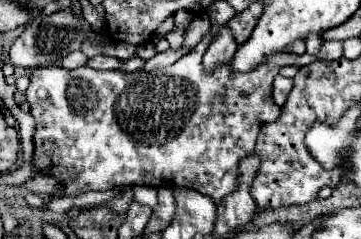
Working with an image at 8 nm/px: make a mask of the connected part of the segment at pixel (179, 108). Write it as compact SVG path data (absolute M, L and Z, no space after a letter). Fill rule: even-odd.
M205 34L203 40L189 54L185 54L181 60L177 60L173 66L167 66L163 70L153 70L153 72L145 72L145 70L137 70L137 72L113 70L113 72L109 72L109 70L93 70L89 66L79 66L75 70L67 70L67 68L61 68L61 66L43 66L43 68L33 70L31 72L31 84L29 84L25 94L27 94L27 102L31 106L31 114L33 114L35 122L37 122L37 130L35 130L35 166L41 170L41 174L49 174L49 176L59 178L65 184L63 194L67 194L67 196L75 196L75 194L81 194L81 192L87 192L87 190L109 190L113 186L135 186L135 184L137 186L155 186L155 188L183 186L183 188L193 188L193 190L213 198L215 206L219 206L221 200L227 194L237 190L239 176L241 176L239 174L239 162L253 152L261 124L263 122L273 122L281 114L281 108L275 106L275 102L271 98L271 84L273 84L273 78L279 72L279 68L283 64L303 66L303 64L311 64L315 60L338 60L343 56L343 42L326 41L322 44L320 51L311 56L308 53L304 53L303 56L275 54L275 58L271 58L271 62L265 62L263 66L255 68L253 72L235 74L235 78L231 78L231 72L227 70L227 66L217 68L213 74L207 74L203 70L201 58L203 58L203 52L207 50L207 46L209 46L209 34ZM221 92L225 92L227 98L215 98L215 94L221 94Z

